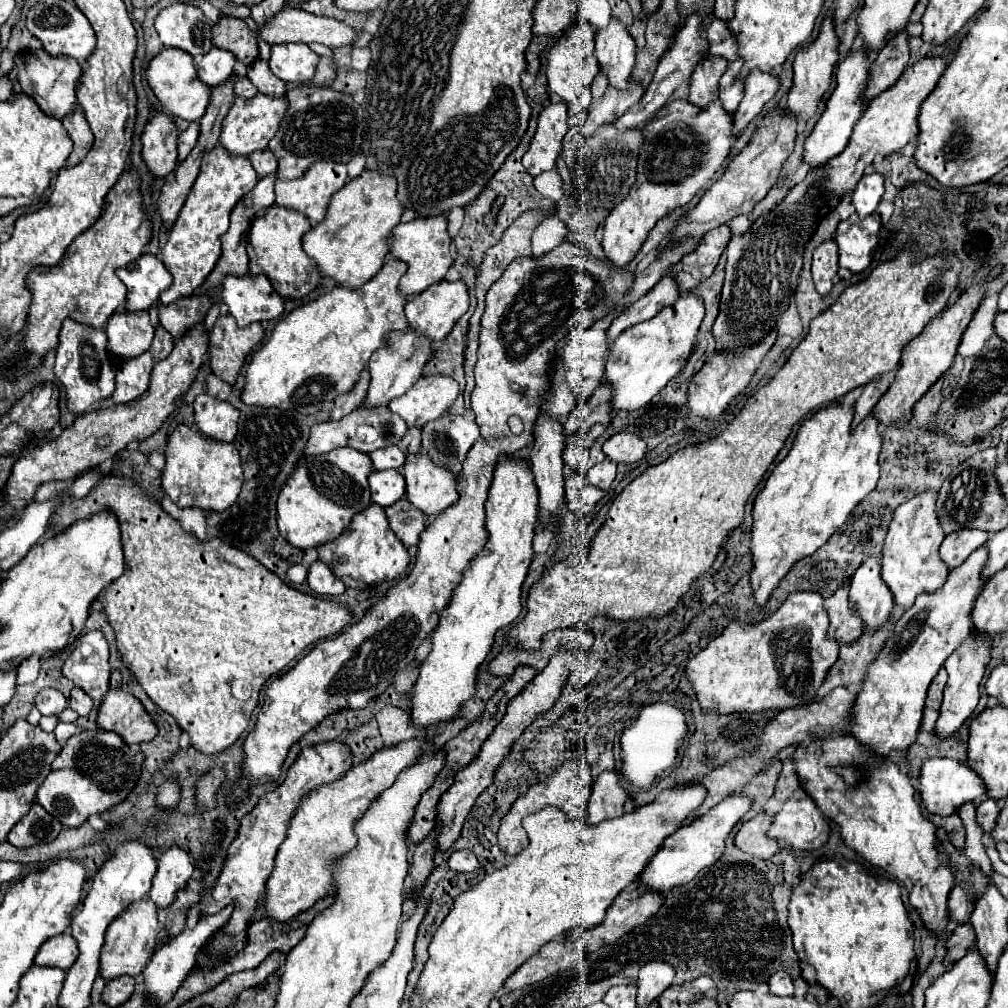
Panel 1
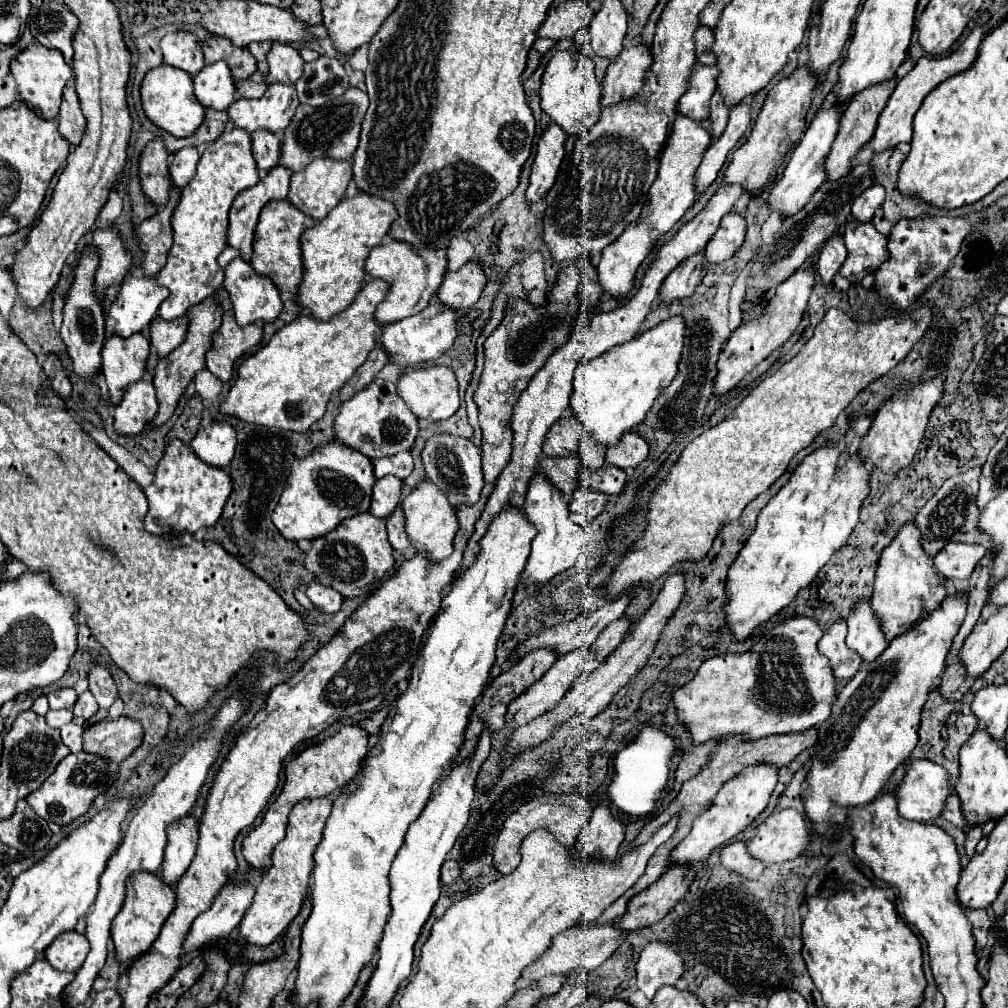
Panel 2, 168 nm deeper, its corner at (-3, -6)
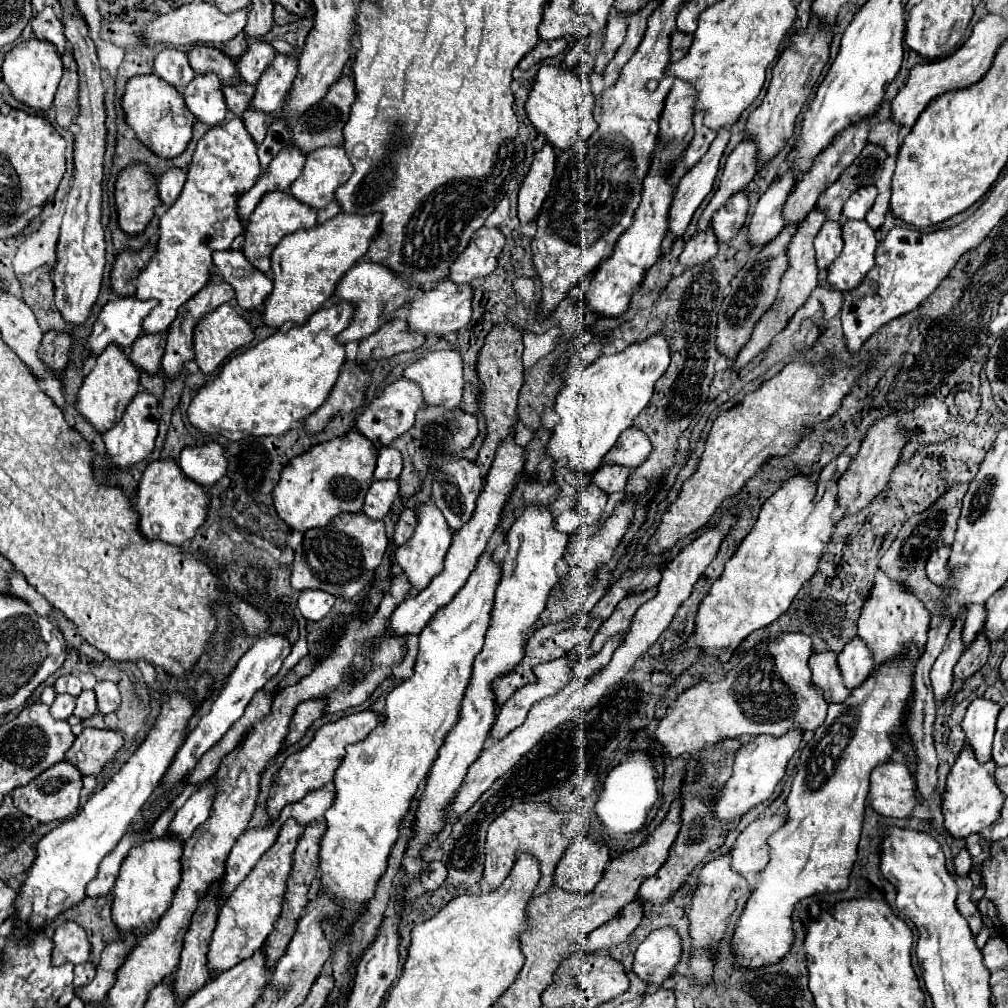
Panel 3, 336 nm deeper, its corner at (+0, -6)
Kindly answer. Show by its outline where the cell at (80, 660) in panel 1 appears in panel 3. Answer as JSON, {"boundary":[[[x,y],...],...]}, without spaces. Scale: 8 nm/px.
{"boundary":[[[101,681],[95,685],[95,693],[97,693],[99,713],[107,715],[107,713],[115,713],[119,709],[119,689],[115,683]]]}

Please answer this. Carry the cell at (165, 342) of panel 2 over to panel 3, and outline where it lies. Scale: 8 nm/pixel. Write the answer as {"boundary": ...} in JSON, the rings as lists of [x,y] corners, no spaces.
{"boundary":[[[161,333],[161,337],[157,337],[157,335],[139,337],[127,355],[129,361],[133,361],[135,367],[139,367],[141,371],[145,371],[149,375],[157,373],[161,369],[165,339],[167,339],[167,333]]]}

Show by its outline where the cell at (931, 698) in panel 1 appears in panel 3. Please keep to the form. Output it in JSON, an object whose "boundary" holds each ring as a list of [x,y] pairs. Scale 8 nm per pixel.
{"boundary":[[[979,633],[977,639],[965,649],[959,663],[955,665],[955,677],[957,679],[969,679],[973,677],[987,661],[989,657],[989,639],[985,633]]]}

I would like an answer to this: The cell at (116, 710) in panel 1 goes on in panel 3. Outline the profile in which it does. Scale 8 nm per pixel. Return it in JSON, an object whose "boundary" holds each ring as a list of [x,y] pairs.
{"boundary":[[[85,727],[73,747],[65,753],[65,761],[75,765],[81,775],[99,775],[103,765],[121,749],[121,745],[123,737],[119,731]]]}

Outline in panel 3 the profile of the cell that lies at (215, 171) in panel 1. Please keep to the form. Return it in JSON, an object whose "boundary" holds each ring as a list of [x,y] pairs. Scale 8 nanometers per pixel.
{"boundary":[[[239,117],[225,125],[211,127],[197,141],[183,191],[161,215],[155,253],[137,277],[135,297],[139,301],[159,301],[145,317],[143,333],[157,335],[169,331],[169,325],[177,317],[177,309],[207,285],[213,265],[211,253],[231,247],[231,241],[245,229],[237,215],[237,201],[255,185],[259,173],[257,145]]]}

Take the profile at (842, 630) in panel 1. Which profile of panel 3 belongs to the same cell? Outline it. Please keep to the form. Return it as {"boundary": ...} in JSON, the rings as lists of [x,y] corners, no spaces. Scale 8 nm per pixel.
{"boundary":[[[813,653],[809,659],[811,685],[821,689],[827,703],[843,703],[849,697],[841,681],[841,671],[837,669],[837,655],[833,653]]]}

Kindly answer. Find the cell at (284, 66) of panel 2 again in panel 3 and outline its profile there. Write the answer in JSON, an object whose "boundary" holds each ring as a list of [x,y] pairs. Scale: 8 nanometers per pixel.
{"boundary":[[[251,41],[237,59],[237,71],[241,79],[249,85],[257,85],[261,73],[265,71],[269,61],[273,61],[275,53],[277,51],[267,41]]]}

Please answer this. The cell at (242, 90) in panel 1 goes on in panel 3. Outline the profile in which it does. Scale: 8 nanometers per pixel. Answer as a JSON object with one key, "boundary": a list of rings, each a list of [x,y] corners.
{"boundary":[[[239,83],[235,87],[223,87],[223,95],[225,95],[227,109],[241,117],[255,95],[255,87],[251,87],[249,83]]]}

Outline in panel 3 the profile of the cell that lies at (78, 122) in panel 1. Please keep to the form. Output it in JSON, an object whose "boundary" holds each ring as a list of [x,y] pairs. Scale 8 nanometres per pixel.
{"boundary":[[[67,49],[63,55],[63,77],[59,83],[59,89],[55,93],[55,111],[57,111],[57,123],[65,129],[73,125],[73,113],[77,113],[77,65],[73,65],[73,53]]]}

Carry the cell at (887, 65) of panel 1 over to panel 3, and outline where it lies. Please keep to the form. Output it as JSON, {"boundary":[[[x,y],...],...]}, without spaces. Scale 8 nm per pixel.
{"boundary":[[[865,119],[857,125],[851,125],[845,133],[841,133],[841,141],[837,141],[837,145],[829,145],[829,149],[825,149],[825,153],[821,153],[821,157],[817,157],[817,163],[813,163],[811,171],[797,183],[797,187],[787,197],[787,203],[783,207],[785,225],[801,225],[801,221],[807,217],[807,213],[815,207],[819,195],[829,185],[833,185],[833,181],[841,175],[841,169],[845,169],[845,165],[851,165],[855,161],[857,153],[861,153],[861,149],[867,143],[867,121],[869,119]]]}

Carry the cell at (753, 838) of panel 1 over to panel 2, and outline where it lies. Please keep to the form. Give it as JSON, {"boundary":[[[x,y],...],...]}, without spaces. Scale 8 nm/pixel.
{"boundary":[[[734,841],[722,849],[722,865],[730,871],[736,871],[748,879],[756,879],[762,875],[766,865],[748,853],[746,841]]]}

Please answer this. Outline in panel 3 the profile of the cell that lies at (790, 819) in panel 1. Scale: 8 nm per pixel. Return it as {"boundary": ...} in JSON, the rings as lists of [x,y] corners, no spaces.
{"boundary":[[[773,815],[773,817],[755,819],[751,825],[747,825],[739,833],[733,847],[729,849],[731,859],[733,859],[731,861],[733,871],[737,871],[739,875],[761,871],[767,865],[767,859],[769,859],[767,839],[783,823],[785,823],[785,817]]]}

